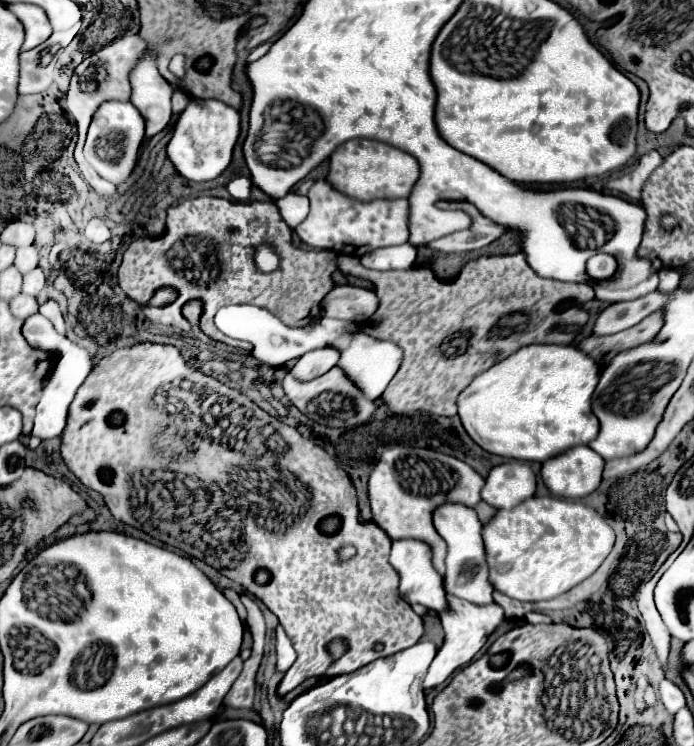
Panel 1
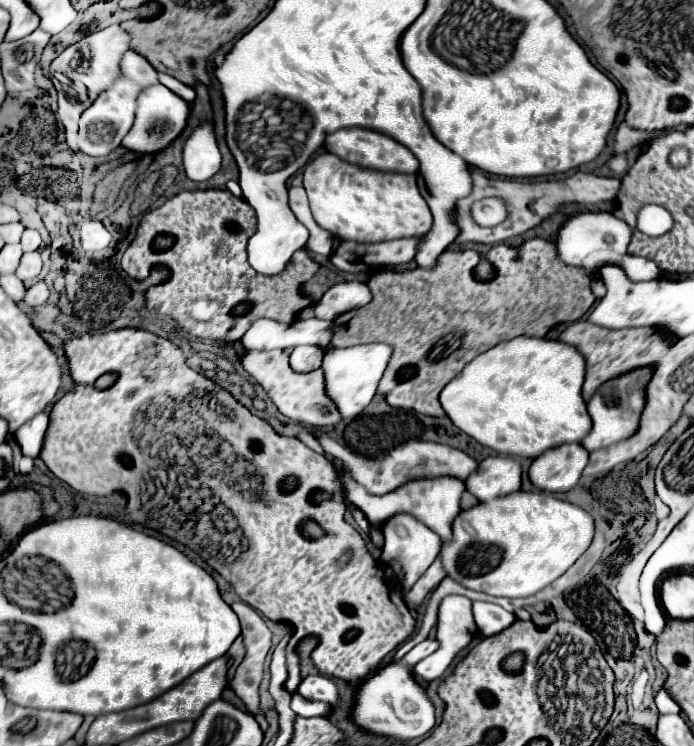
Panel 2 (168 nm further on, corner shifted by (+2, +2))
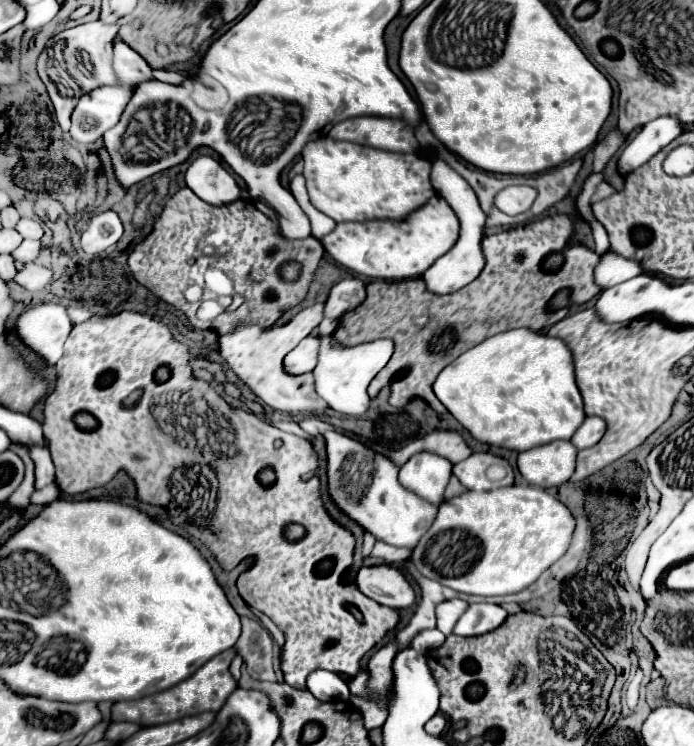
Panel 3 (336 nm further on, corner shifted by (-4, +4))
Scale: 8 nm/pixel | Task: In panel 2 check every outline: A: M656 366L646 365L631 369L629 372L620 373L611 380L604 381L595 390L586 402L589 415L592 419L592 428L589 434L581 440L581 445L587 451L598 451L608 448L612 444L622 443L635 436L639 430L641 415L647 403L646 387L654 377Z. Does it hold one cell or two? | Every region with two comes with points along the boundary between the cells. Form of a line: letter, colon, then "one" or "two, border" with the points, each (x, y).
A: one

